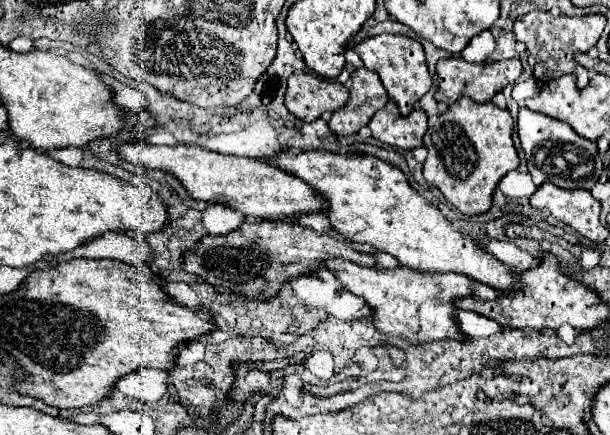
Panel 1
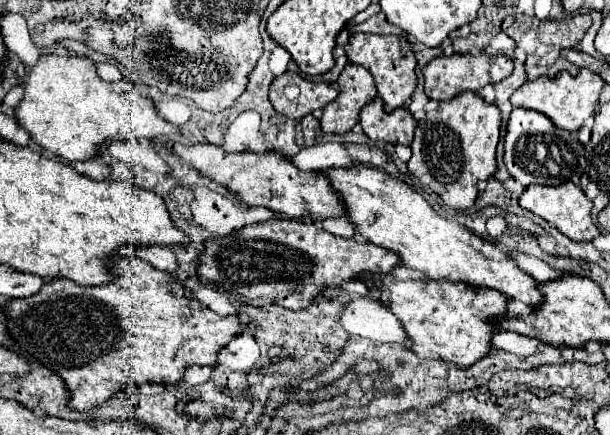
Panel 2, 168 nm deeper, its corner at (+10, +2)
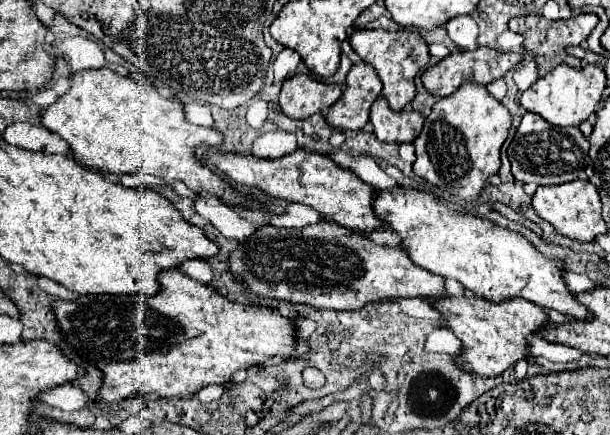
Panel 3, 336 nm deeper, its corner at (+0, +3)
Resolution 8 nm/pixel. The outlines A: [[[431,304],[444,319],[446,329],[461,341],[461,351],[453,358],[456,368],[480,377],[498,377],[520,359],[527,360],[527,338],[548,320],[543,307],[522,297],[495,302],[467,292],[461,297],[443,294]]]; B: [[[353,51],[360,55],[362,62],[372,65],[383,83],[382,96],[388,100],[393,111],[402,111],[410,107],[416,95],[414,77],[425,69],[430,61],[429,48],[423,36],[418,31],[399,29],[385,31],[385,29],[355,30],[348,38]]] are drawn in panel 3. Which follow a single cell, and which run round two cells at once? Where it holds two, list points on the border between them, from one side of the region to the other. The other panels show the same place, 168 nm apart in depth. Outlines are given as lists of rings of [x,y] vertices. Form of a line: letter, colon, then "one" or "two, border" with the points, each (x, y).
A: one
B: one

